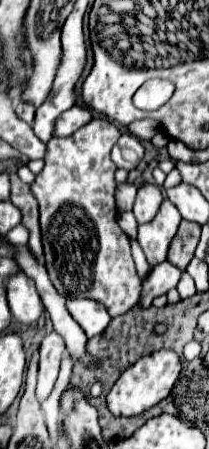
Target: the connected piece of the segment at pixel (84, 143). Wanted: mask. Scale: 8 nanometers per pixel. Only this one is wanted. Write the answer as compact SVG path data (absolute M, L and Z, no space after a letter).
M72 107L58 117L58 121L54 123L54 137L48 141L48 153L44 159L46 167L42 169L42 173L36 175L36 181L32 183L32 193L40 203L40 227L42 227L46 269L58 293L64 297L94 299L102 303L112 317L118 317L118 315L124 315L126 309L134 305L134 301L138 301L142 293L142 283L134 269L128 235L116 223L116 215L118 215L116 203L114 203L116 165L110 159L110 151L120 137L120 129L108 123L106 119L92 119L92 121L90 119L92 119L92 113L86 107Z

